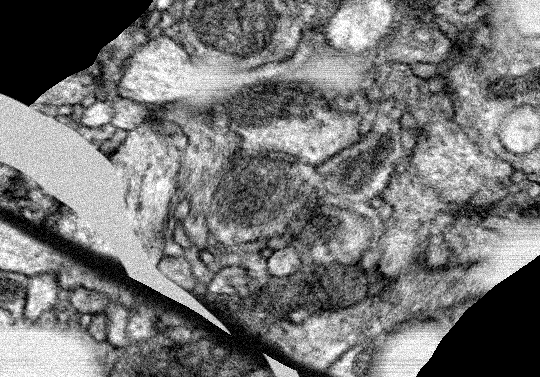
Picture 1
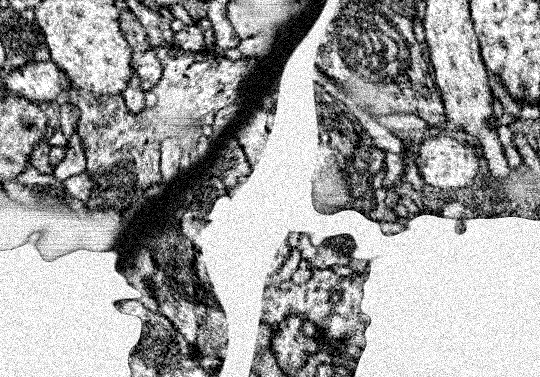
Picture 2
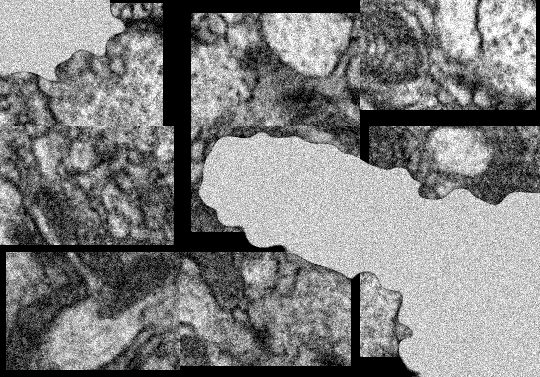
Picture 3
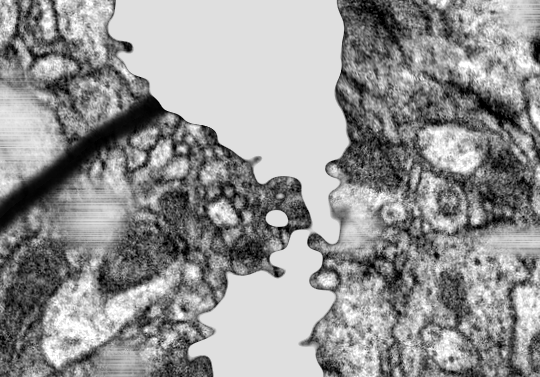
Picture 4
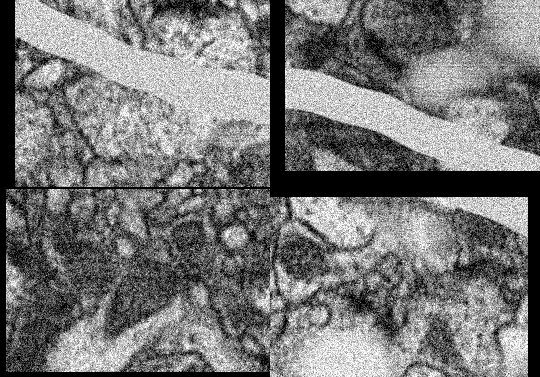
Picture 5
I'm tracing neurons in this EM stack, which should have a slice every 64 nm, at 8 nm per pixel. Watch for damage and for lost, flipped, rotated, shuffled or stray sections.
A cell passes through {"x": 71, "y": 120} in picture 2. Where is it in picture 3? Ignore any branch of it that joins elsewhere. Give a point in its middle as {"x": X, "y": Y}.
{"x": 39, "y": 107}

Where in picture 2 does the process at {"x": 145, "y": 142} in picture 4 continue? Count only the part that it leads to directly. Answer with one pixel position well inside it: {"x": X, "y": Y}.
{"x": 170, "y": 153}

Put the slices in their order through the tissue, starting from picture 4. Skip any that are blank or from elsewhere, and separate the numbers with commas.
4, 5, 3, 1, 2

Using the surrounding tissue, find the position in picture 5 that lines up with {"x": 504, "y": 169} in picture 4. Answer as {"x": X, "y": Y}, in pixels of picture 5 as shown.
{"x": 533, "y": 142}

